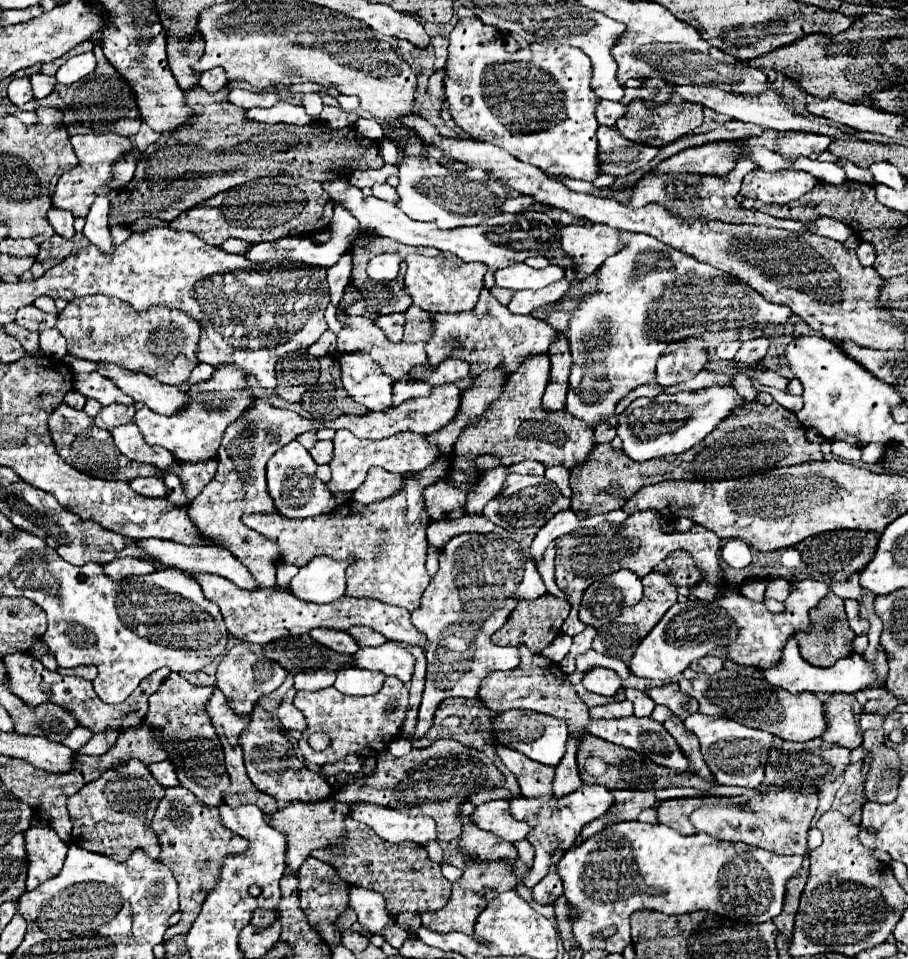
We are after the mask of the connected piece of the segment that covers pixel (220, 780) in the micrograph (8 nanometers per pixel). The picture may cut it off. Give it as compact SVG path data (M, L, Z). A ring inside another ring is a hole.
M173 672L165 680L165 684L159 686L159 690L151 696L149 714L145 720L151 728L161 730L163 748L169 754L169 762L173 762L179 784L191 790L207 806L221 804L223 792L227 790L229 784L229 776L223 764L223 748L215 728L211 726L211 718L205 710L205 704L209 702L213 690L215 690L213 686L211 688L193 686Z

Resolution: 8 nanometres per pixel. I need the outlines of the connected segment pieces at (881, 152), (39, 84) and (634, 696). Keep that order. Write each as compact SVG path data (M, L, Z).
M833 140L829 152L861 168L869 168L873 162L889 162L889 144L871 144L863 140Z
M33 74L33 76L31 76L33 98L35 98L35 100L47 98L47 96L55 90L55 84L57 84L55 78L49 78L49 76L43 76L43 74Z
M627 688L625 690L625 696L627 696L627 700L631 700L635 704L635 716L639 716L639 718L649 716L653 712L653 708L655 708L655 702L649 698L647 692Z

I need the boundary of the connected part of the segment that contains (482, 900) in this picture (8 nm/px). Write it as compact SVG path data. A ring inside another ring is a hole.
M465 801L458 814L458 819L463 826L461 838L459 838L459 846L461 850L465 850L465 854L471 858L465 874L459 882L453 884L453 894L447 902L445 908L437 910L437 912L423 912L421 914L421 922L435 930L435 932L467 932L473 936L473 924L479 916L479 910L485 908L485 904L489 904L493 900L493 896L505 892L505 890L513 890L517 884L515 874L511 872L513 862L517 860L517 850L511 842L491 834L491 832L483 832L481 828L475 828L475 824L469 822L469 814L473 812L475 806L470 801Z

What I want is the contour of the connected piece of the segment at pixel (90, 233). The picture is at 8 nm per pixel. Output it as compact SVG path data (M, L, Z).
M97 196L89 214L87 214L83 236L91 244L97 244L99 248L103 248L105 252L111 252L113 244L111 244L111 238L109 238L107 214L109 214L109 198L107 196Z

